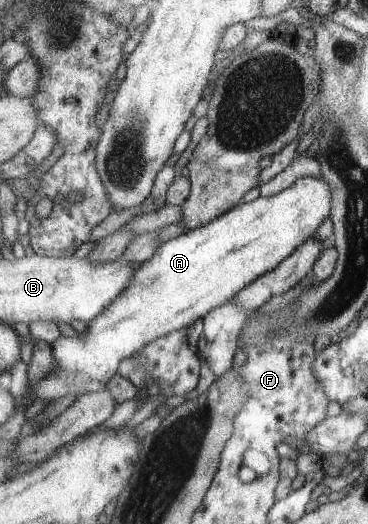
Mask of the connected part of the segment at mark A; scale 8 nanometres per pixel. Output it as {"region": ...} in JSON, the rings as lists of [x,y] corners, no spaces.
{"region":[[[307,175],[300,177],[277,195],[259,196],[253,202],[242,203],[213,222],[167,241],[157,255],[145,261],[148,265],[136,274],[134,283],[116,300],[116,303],[95,319],[93,324],[87,326],[85,334],[75,334],[71,331],[61,333],[51,345],[53,357],[59,368],[57,373],[35,387],[27,385],[27,395],[17,401],[18,406],[21,401],[25,403],[26,397],[29,397],[28,406],[35,398],[55,400],[69,393],[83,395],[107,390],[107,381],[117,374],[119,363],[123,359],[133,356],[136,352],[145,354],[153,340],[193,324],[197,319],[229,302],[240,290],[278,267],[317,233],[317,229],[323,225],[327,217],[331,219],[333,207],[332,185],[323,176]]]}

